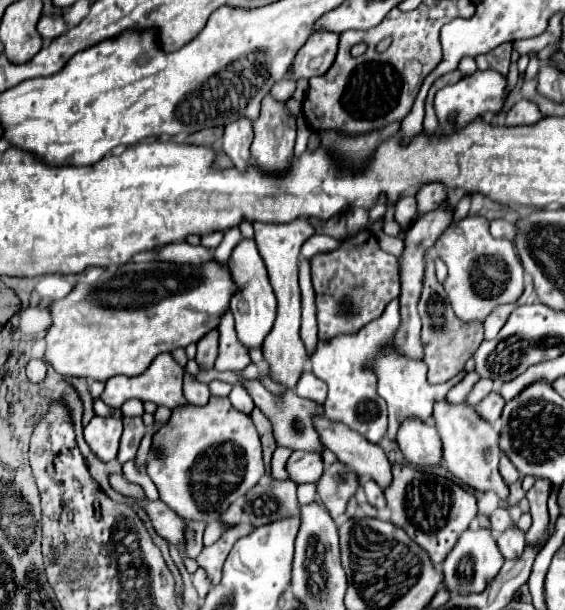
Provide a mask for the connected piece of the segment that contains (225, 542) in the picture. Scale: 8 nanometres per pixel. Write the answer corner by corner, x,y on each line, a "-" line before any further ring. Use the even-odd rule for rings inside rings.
237,524
237,526
229,528
213,546
205,548
205,550
199,554
197,562
199,562
199,566
205,568
205,572
209,574
211,584
219,584
219,582
221,582
221,568
223,568
227,556
229,556
229,550
233,548
233,544
235,544
239,538
247,536
251,530
253,530
251,524

